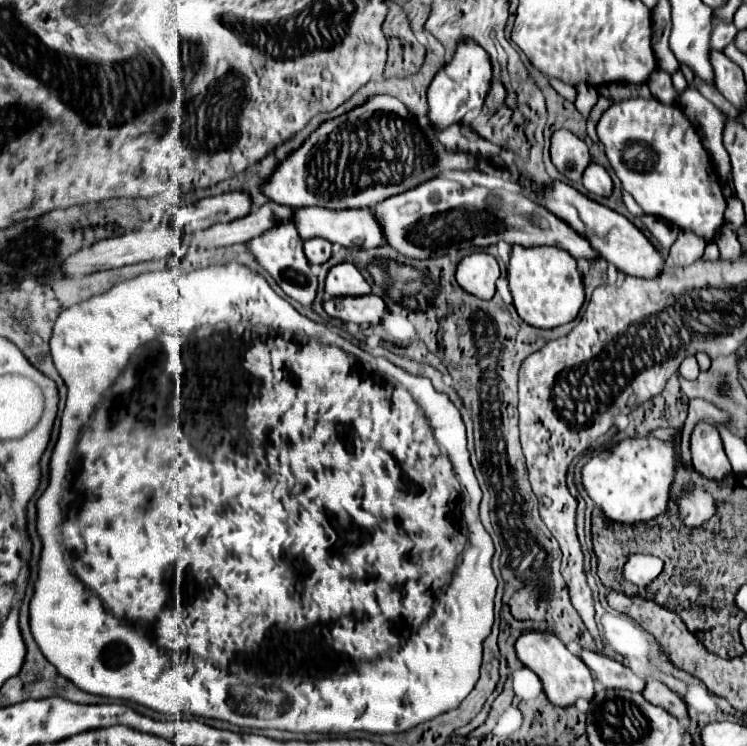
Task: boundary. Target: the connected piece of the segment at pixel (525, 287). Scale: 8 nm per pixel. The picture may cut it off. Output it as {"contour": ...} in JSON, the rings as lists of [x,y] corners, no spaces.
{"contour":[[[513,248],[509,262],[509,286],[517,314],[533,328],[557,328],[577,318],[585,292],[575,260],[559,248]]]}

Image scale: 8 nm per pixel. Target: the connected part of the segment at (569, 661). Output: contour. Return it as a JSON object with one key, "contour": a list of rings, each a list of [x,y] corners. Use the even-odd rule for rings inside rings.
{"contour":[[[537,630],[523,632],[515,640],[515,652],[517,652],[517,658],[539,676],[543,684],[543,692],[551,704],[571,706],[577,702],[577,698],[591,700],[595,696],[595,688],[593,688],[595,680],[591,672],[585,668],[583,660],[571,654],[557,636],[551,636],[551,632],[537,632]]]}

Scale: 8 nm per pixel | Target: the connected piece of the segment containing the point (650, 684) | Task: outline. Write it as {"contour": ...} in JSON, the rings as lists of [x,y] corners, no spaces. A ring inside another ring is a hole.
{"contour":[[[647,680],[645,690],[641,692],[643,698],[655,706],[665,708],[669,714],[673,714],[677,720],[681,720],[683,726],[689,724],[689,716],[687,716],[687,706],[679,700],[679,696],[675,696],[675,692],[671,692],[663,682],[659,680]]]}

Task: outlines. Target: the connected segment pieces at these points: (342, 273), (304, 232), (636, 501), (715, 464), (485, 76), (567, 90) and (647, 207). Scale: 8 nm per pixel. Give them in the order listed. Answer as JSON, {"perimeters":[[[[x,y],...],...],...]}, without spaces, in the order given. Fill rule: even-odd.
{"perimeters":[[[[343,262],[329,270],[325,280],[325,292],[331,298],[365,296],[371,294],[371,286],[365,282],[365,278],[359,274],[359,270],[353,264]]],[[[299,208],[295,212],[295,226],[303,240],[309,238],[325,238],[333,244],[341,244],[345,248],[379,248],[385,246],[383,226],[379,224],[377,216],[367,210],[329,210],[329,208]]],[[[653,436],[623,440],[591,460],[583,468],[583,486],[607,518],[623,524],[637,524],[651,516],[659,516],[659,512],[667,508],[669,486],[675,474],[675,452],[671,442]]],[[[697,422],[691,432],[691,458],[699,474],[711,480],[721,480],[731,474],[731,464],[725,454],[717,426],[709,422]]],[[[475,42],[459,44],[451,64],[443,66],[439,70],[439,74],[435,76],[433,84],[429,86],[429,92],[427,92],[429,124],[433,124],[435,130],[445,130],[447,126],[451,126],[455,122],[461,122],[461,118],[467,112],[479,110],[483,106],[483,100],[485,100],[487,92],[489,92],[489,82],[491,82],[489,56]]],[[[549,78],[551,86],[561,94],[565,96],[567,100],[575,100],[575,88],[571,84],[565,84],[561,80],[555,80],[555,78]]],[[[629,98],[613,104],[595,130],[625,192],[635,198],[645,214],[693,230],[705,242],[713,240],[715,230],[723,224],[727,204],[709,154],[679,106],[665,106],[657,98]]]]}

